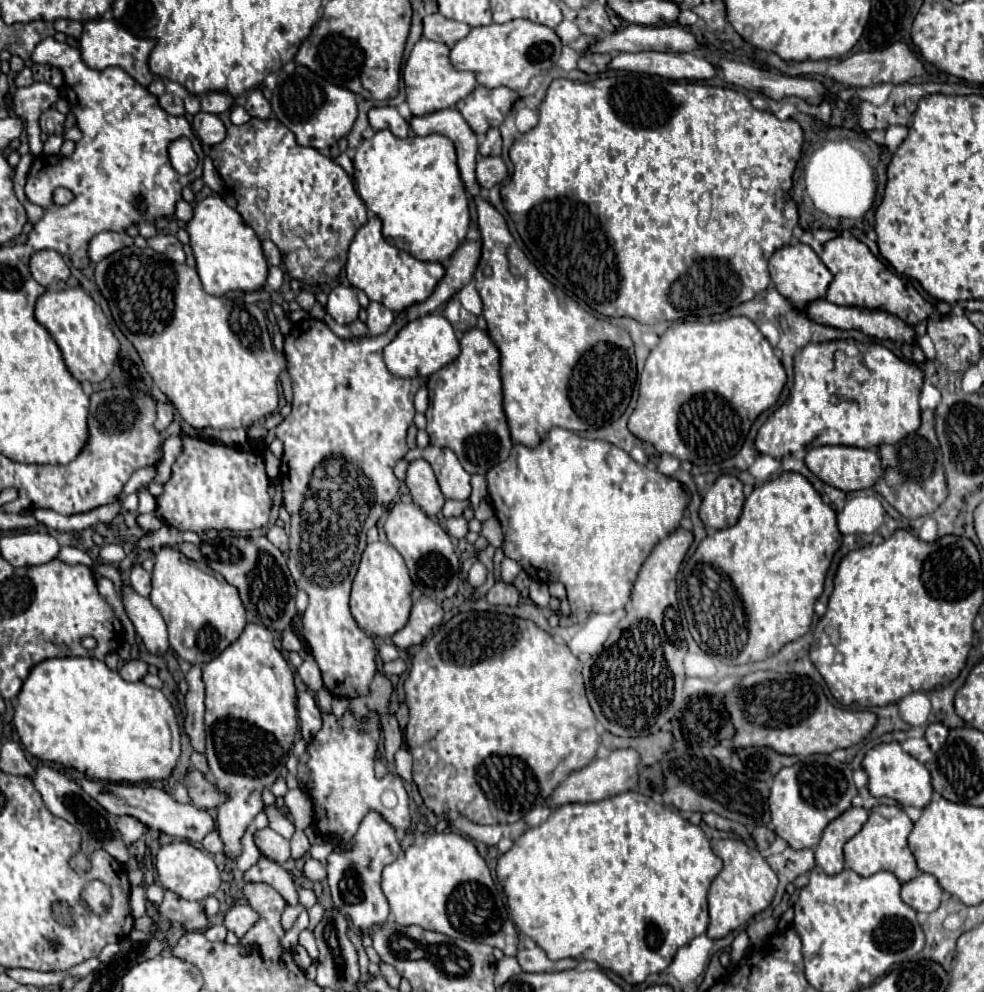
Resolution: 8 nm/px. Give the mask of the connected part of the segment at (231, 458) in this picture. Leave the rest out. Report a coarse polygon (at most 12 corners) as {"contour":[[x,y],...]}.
{"contour":[[182,436],[156,512],[176,530],[270,518],[264,458]]}

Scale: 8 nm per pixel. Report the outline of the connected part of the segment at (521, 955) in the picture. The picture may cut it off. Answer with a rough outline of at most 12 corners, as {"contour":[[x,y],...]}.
{"contour":[[538,946],[518,950],[524,972],[558,972],[574,968],[570,958],[552,962]]}

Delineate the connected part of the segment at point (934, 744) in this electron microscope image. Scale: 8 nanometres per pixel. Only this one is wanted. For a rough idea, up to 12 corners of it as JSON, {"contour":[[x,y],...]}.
{"contour":[[930,724],[926,740],[938,752],[948,738],[944,724]]}

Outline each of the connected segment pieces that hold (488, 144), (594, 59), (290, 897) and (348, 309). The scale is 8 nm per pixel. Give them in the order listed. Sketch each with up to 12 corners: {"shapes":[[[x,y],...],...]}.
{"shapes":[[[498,128],[486,132],[480,144],[482,156],[500,156],[502,138]],[[584,54],[578,70],[586,74],[606,72],[610,54]],[[268,858],[246,870],[246,882],[274,886],[290,906],[298,904],[290,872]],[[336,286],[328,294],[326,312],[338,324],[358,318],[354,288]]]}

